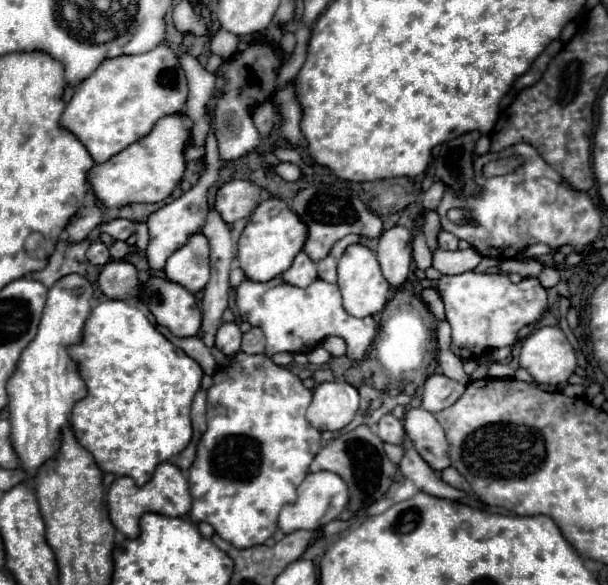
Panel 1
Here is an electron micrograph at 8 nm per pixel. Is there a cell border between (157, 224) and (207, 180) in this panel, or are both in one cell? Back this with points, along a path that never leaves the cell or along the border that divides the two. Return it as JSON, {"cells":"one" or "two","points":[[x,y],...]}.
{"cells":"one","points":[[180,203]]}

